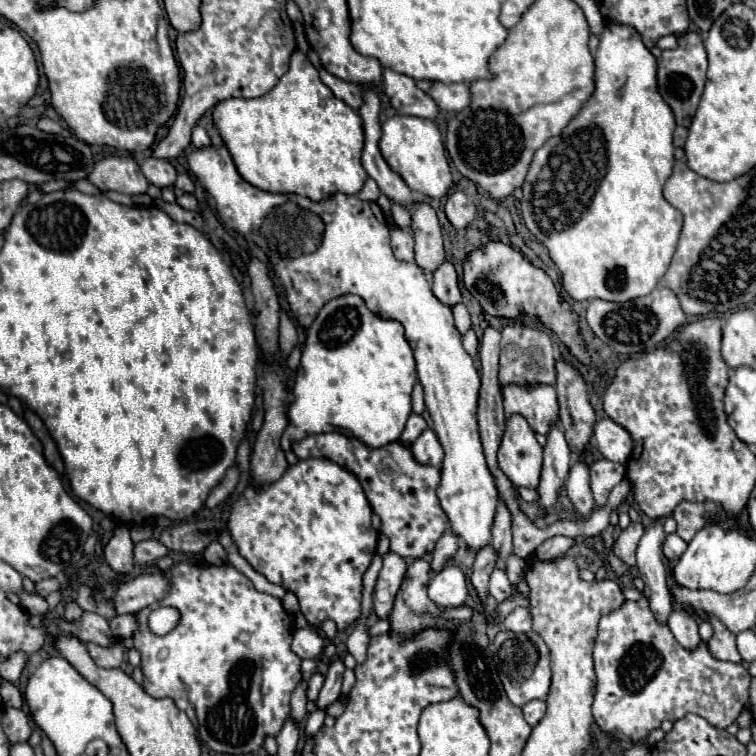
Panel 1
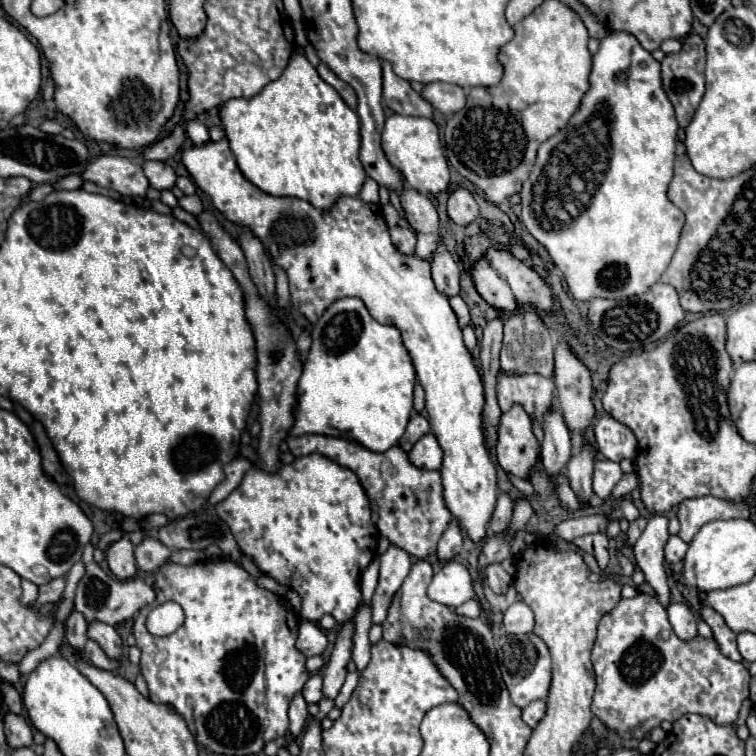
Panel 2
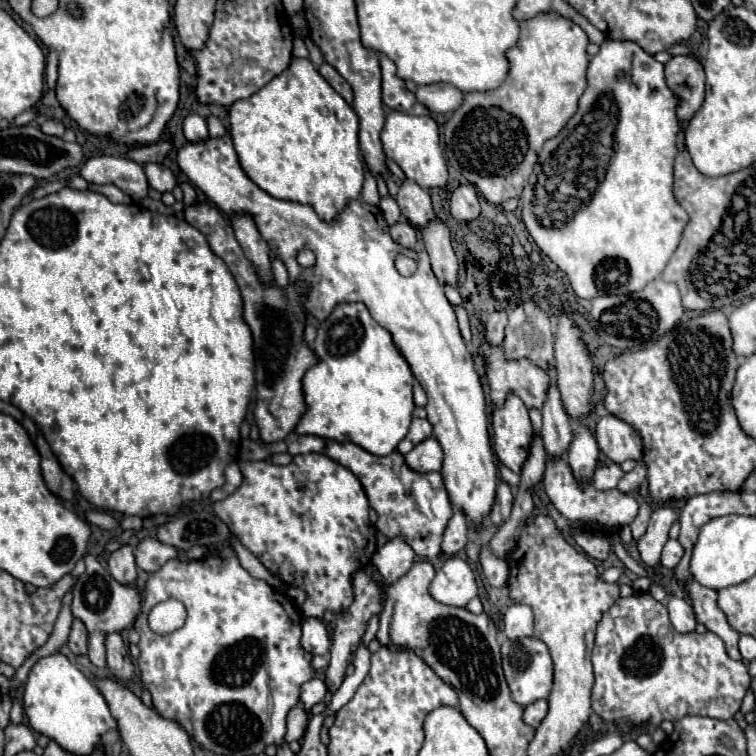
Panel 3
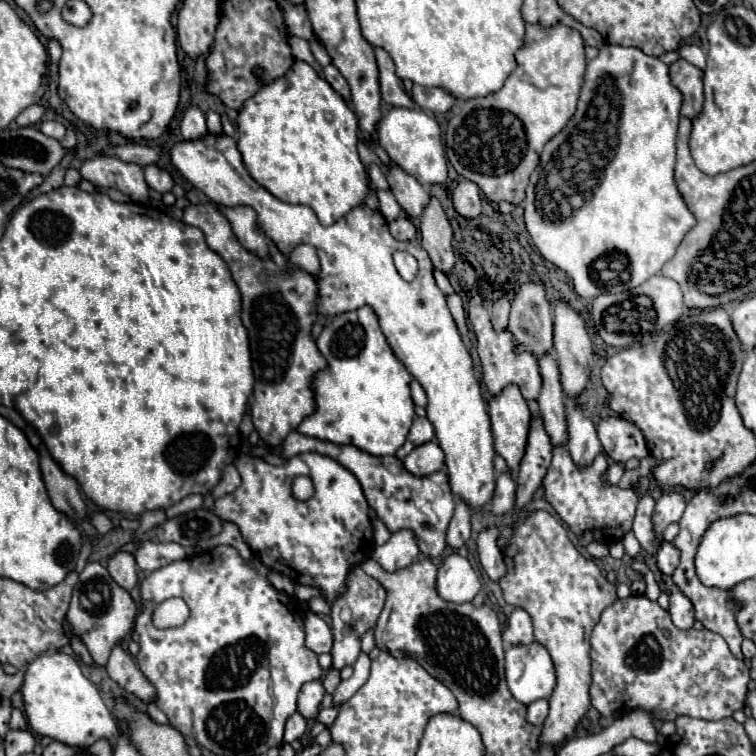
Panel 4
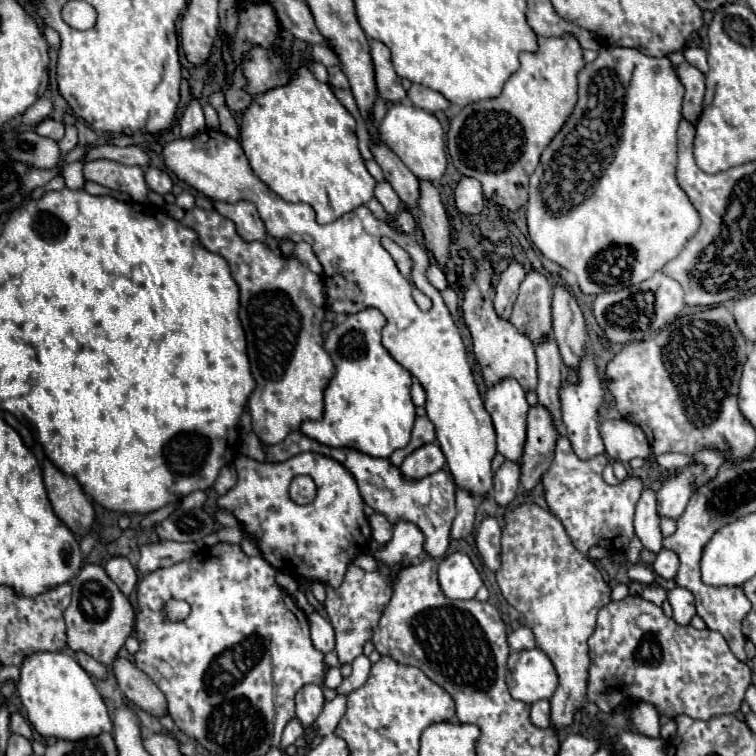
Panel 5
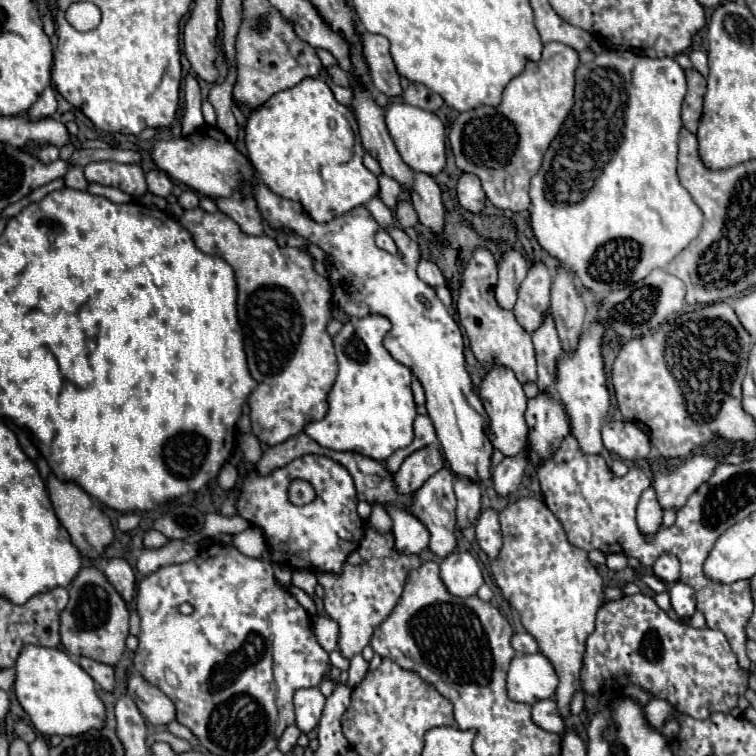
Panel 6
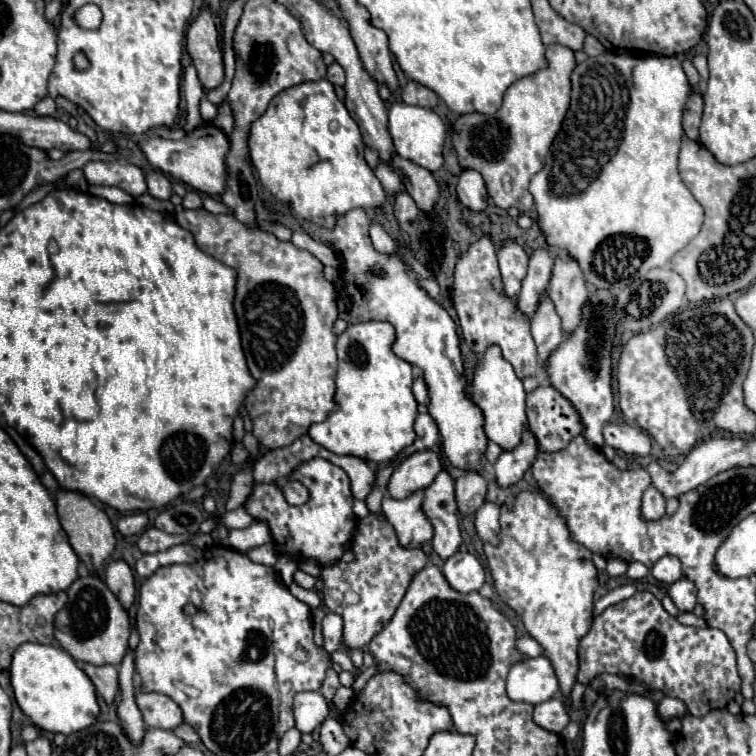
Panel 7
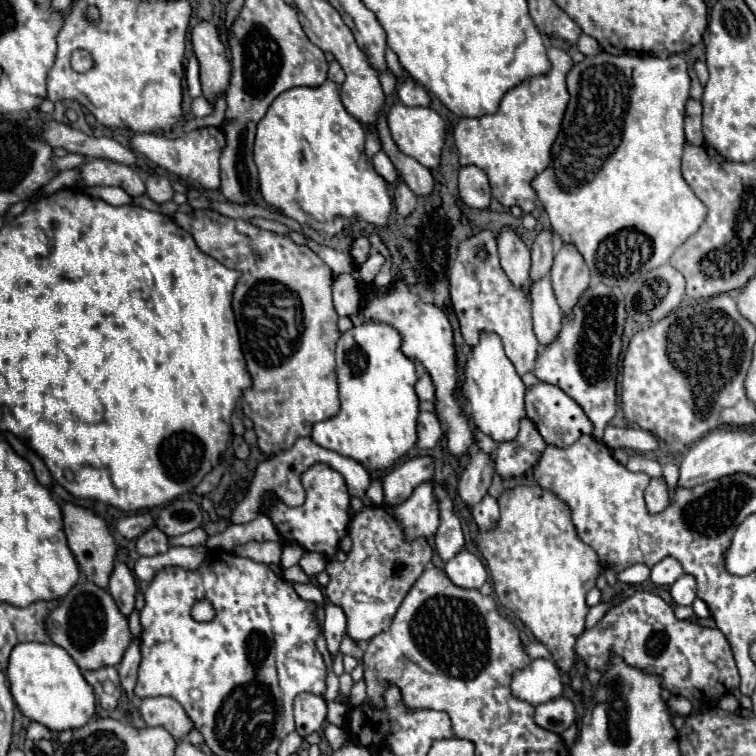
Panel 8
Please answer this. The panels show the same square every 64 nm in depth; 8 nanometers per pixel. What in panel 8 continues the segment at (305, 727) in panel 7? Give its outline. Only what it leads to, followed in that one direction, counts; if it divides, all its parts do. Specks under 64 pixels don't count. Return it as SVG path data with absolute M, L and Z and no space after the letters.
M304 692L304 694L296 696L296 700L294 700L294 720L296 720L296 732L302 738L320 730L324 720L326 720L324 698L312 696L310 692Z

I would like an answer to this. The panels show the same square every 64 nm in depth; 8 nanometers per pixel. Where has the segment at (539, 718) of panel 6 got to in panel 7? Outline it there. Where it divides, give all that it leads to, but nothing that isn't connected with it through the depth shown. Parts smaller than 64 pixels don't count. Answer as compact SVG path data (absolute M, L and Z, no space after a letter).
M550 698L542 704L536 704L534 706L534 722L548 732L560 734L568 724L568 714L566 714L564 702L560 698Z

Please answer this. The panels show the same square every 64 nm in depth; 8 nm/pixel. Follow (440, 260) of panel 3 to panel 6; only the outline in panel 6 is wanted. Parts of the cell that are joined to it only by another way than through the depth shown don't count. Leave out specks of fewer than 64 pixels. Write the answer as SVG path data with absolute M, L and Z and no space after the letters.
M416 174L410 198L412 198L412 206L416 208L420 222L436 238L440 238L440 232L444 232L444 206L440 198L440 188L432 180L432 176Z

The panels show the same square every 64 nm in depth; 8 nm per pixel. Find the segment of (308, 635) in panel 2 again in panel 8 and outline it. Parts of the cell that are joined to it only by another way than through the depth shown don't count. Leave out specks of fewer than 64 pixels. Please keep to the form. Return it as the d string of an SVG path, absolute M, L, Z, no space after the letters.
M324 602L324 610L326 610L326 622L324 622L324 636L326 636L326 644L328 644L328 652L334 656L338 654L340 642L346 634L346 616L342 612L342 608Z

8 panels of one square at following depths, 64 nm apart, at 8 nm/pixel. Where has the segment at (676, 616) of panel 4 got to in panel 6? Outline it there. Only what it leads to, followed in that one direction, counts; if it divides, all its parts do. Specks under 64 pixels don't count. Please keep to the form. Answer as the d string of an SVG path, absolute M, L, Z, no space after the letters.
M676 582L670 590L670 604L674 608L674 612L678 614L678 618L688 620L694 612L696 612L696 598L694 598L694 590L682 582Z

